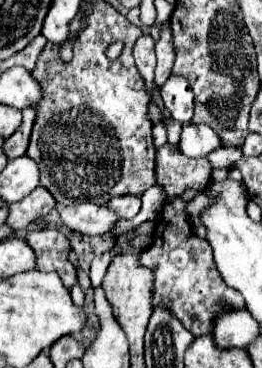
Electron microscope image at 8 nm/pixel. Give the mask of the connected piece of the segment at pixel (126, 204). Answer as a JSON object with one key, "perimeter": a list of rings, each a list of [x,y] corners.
{"perimeter":[[[121,195],[119,199],[111,199],[111,203],[107,203],[107,207],[111,207],[111,211],[119,211],[119,215],[123,215],[123,219],[133,219],[139,213],[141,197]]]}

